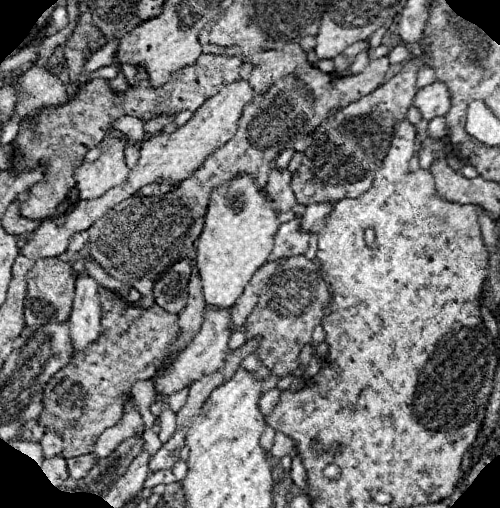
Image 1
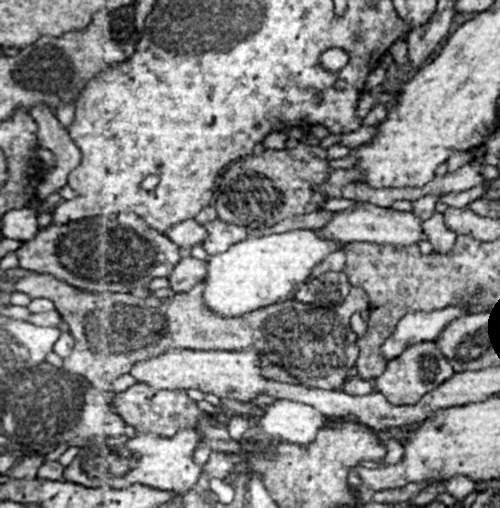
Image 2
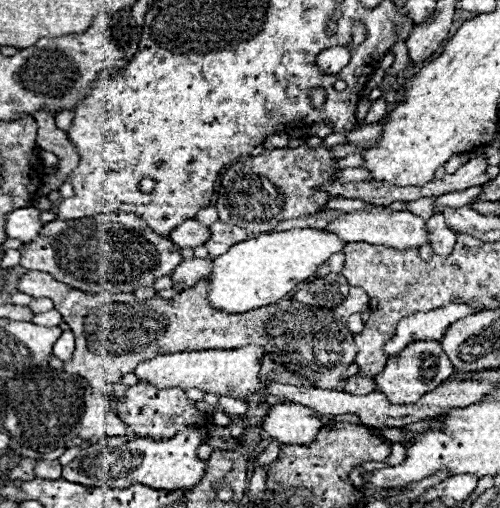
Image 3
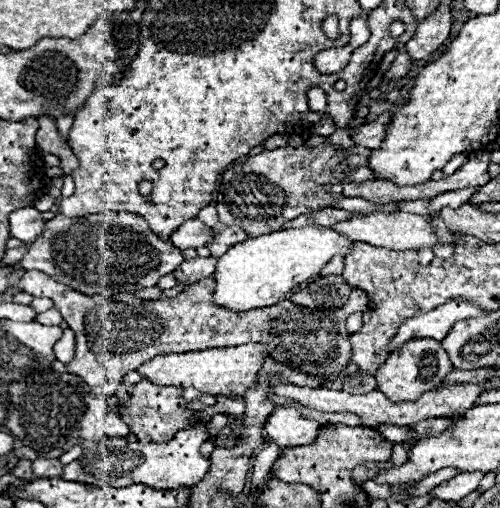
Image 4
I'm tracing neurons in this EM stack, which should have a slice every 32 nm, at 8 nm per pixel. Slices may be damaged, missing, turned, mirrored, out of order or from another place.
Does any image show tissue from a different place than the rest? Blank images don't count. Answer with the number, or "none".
none

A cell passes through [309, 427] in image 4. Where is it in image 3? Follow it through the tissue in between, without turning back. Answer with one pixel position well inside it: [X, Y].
[288, 424]

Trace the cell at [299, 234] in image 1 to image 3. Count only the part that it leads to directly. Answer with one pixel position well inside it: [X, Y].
[224, 235]

